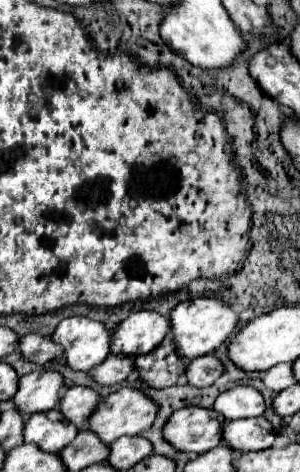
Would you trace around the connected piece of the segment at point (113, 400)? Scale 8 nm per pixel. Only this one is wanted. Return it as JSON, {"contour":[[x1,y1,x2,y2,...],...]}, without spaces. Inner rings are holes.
{"contour":[[120,388,118,392,112,392,108,396,100,398,96,410,92,412,88,422,80,430,94,432,104,444,110,444,112,440,116,440,120,436,138,436,140,432,144,432,152,426,154,418,156,418,156,404,152,404,148,400,148,396,144,396,140,390]]}

